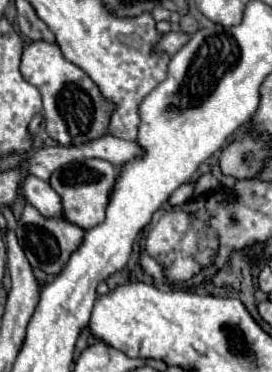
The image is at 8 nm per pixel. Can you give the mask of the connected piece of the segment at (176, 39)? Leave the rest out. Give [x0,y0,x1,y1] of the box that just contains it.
[155,32,187,56]

